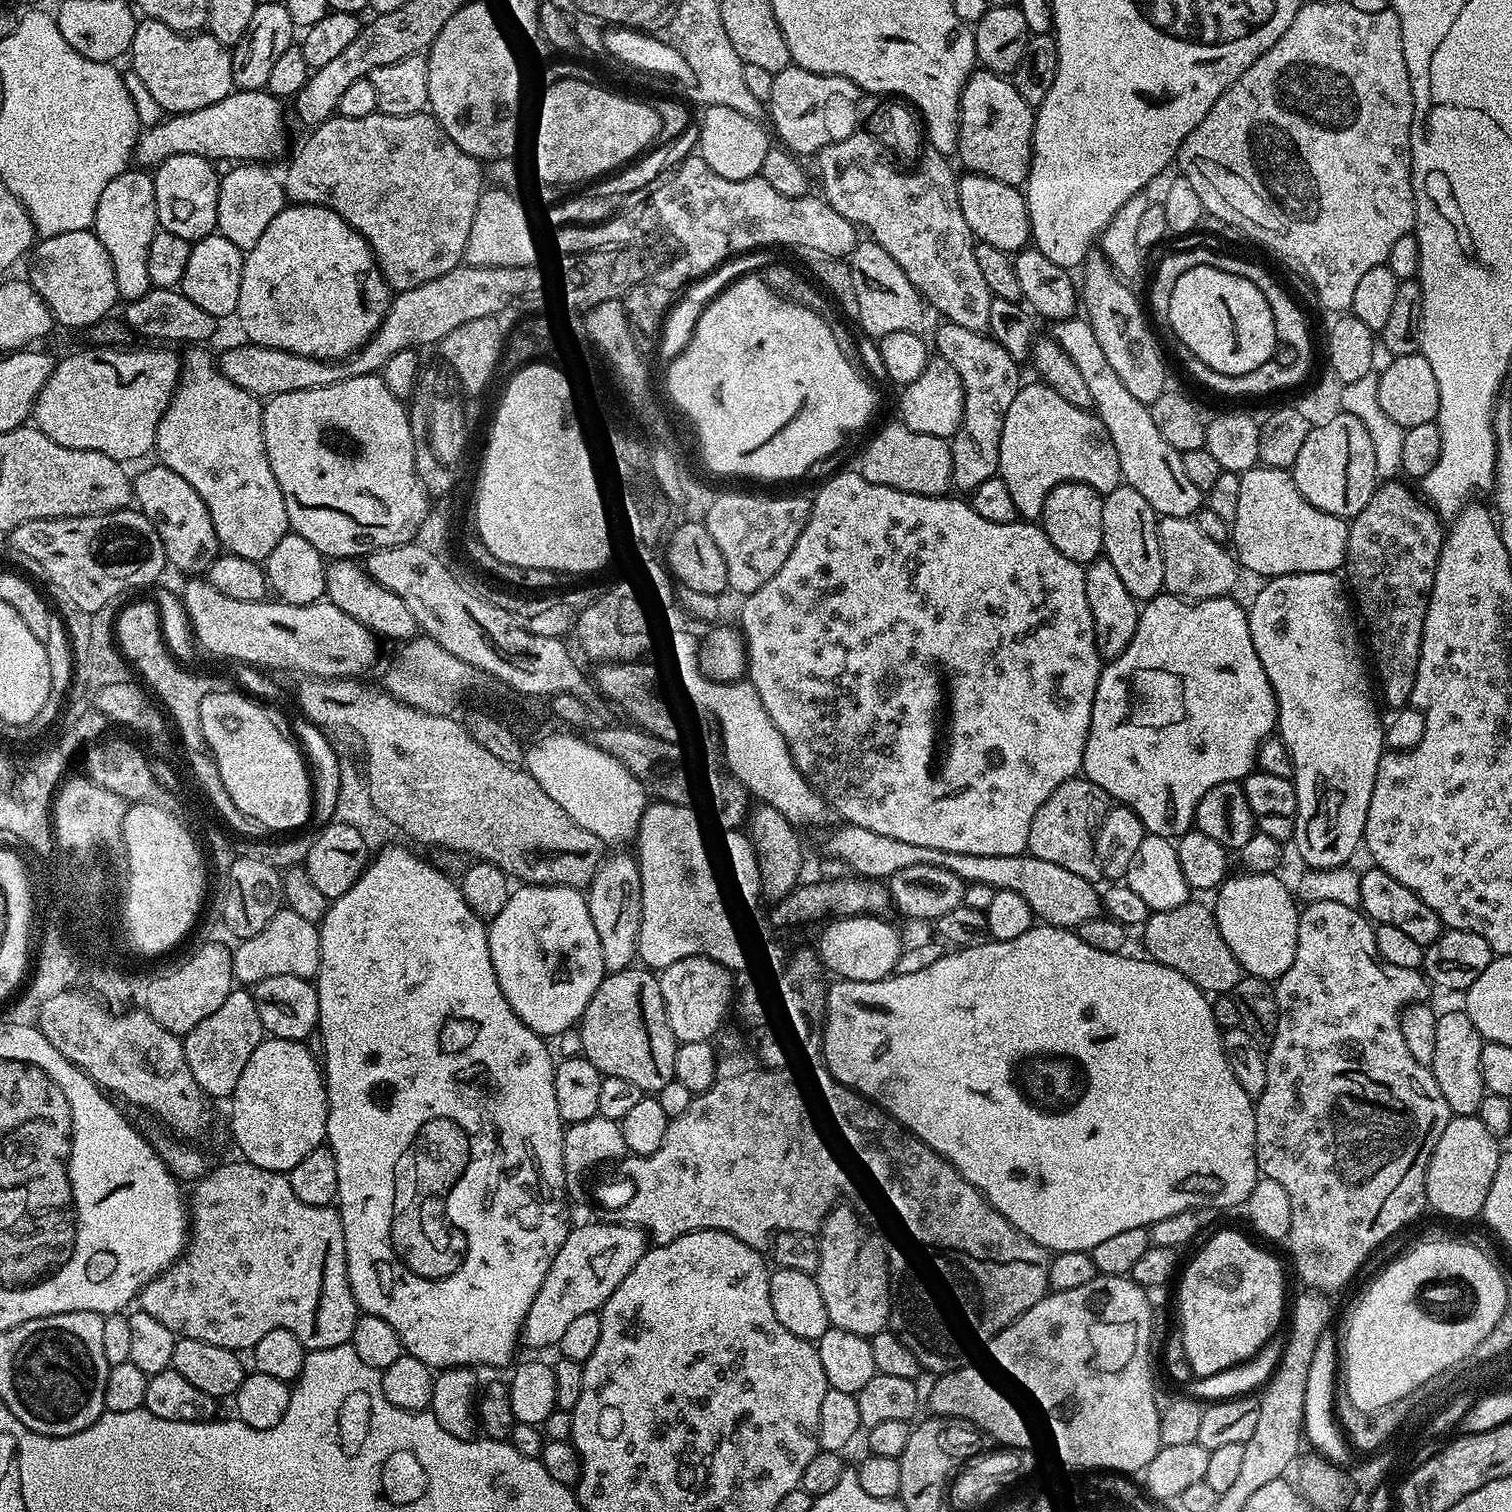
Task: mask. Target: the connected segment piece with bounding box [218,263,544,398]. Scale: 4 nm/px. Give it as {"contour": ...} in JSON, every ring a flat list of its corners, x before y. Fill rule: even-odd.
{"contour":[[465,263,430,282,422,282,422,286,412,286,405,292,397,292,389,299,384,318,373,334,358,350,340,360,315,360,300,354,290,354,286,350,274,350,261,344,243,342,225,350,218,356,218,367,221,375,246,390,246,394,257,398,271,398,278,394,290,394,298,390,314,390,322,386,334,386,338,382,346,382,346,378,362,378,377,375,386,362,402,350,411,348,420,350,423,344,439,345,450,330,458,330,458,326,466,326,466,322,496,318,499,312,524,312,520,314,536,314,544,304,544,272,540,266,525,266,522,268,490,268,486,264]]}

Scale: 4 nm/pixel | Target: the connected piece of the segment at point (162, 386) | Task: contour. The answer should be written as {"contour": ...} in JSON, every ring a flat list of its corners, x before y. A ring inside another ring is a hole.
{"contour":[[88,346,85,352,72,352,65,360,55,361,50,378,46,378,46,384,38,394,32,406,31,423,46,438,58,442,58,446,66,446,74,450,98,450,98,454,106,454,110,458,121,462,128,460,140,460,147,452,151,453,156,447,156,431,158,422,166,410,166,406,172,401,172,396,176,392,176,386,180,379,180,356,177,353,167,352,164,348,136,348,133,352,124,346]]}

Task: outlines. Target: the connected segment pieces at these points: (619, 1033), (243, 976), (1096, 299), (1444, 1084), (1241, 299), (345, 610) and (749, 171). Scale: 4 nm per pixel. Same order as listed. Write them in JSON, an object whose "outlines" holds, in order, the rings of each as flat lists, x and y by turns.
{"outlines":[[[629,966,621,972,607,973,580,1015,578,1027,582,1038,582,1055,599,1070,601,1077,622,1078,638,1086,642,1094,658,1094,666,1085,673,1083,674,1054,678,1044,672,1039,672,1031,664,1020,658,980,651,971,640,966]],[[287,906,250,938,239,941,231,949,232,974,241,985,255,986,266,978,293,976,303,980,312,980,316,968,320,965,320,934,317,925,306,922,299,914,294,914]],[[1089,252,1082,271,1082,308,1088,311,1086,319,1094,330,1094,338,1098,338,1110,366,1114,366,1114,374,1122,378,1122,386,1126,386,1126,390,1130,390,1138,402,1152,405,1166,391,1167,384,1164,383,1168,380,1168,368,1164,365,1164,356,1160,353,1160,344,1155,334,1148,329,1149,317,1146,312,1144,317,1139,298,1116,275,1112,263,1103,252]],[[1463,1010,1456,1012,1440,1012,1436,1017,1438,1038,1434,1041,1434,1058,1431,1062,1432,1073,1438,1082,1438,1090,1442,1090,1442,1098,1446,1098,1446,1106,1450,1106,1453,1116,1475,1116,1482,1106,1482,1098,1486,1095,1482,1082,1482,1046,1485,1044,1483,1036,1478,1034,1474,1022]],[[1194,266,1194,270,1186,270,1176,279,1166,305,1167,320,1173,334,1192,351,1191,355,1218,374,1241,376,1256,370,1273,356,1276,348,1273,315,1266,294,1247,275,1227,272,1218,266]],[[336,558,325,567,324,596,326,599,334,606,338,606,338,610,342,610,342,614,350,614,350,618,354,618,354,622,360,622,377,637,385,636,388,640,400,640,399,642,411,640,413,636,417,635,418,629,414,614,410,614,410,610,406,610,406,602,402,602,402,598,398,598,398,594,381,587,361,565,359,568,356,564,359,563,352,558]],[[709,103,707,107,704,112,704,125,700,132,698,131,698,148,704,160,724,178,748,180,751,176,761,175,768,157,770,141,768,132,759,124,759,119,730,106]]]}

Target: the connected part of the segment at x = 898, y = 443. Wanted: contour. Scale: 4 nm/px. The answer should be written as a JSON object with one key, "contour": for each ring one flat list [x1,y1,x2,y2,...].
{"contour":[[902,422,888,424,864,448,864,457,858,465,860,475,865,476,872,484,881,484,897,488,903,492,913,492,923,496,943,496,953,487,952,479,952,445,943,436,922,434,918,430,910,430]]}

